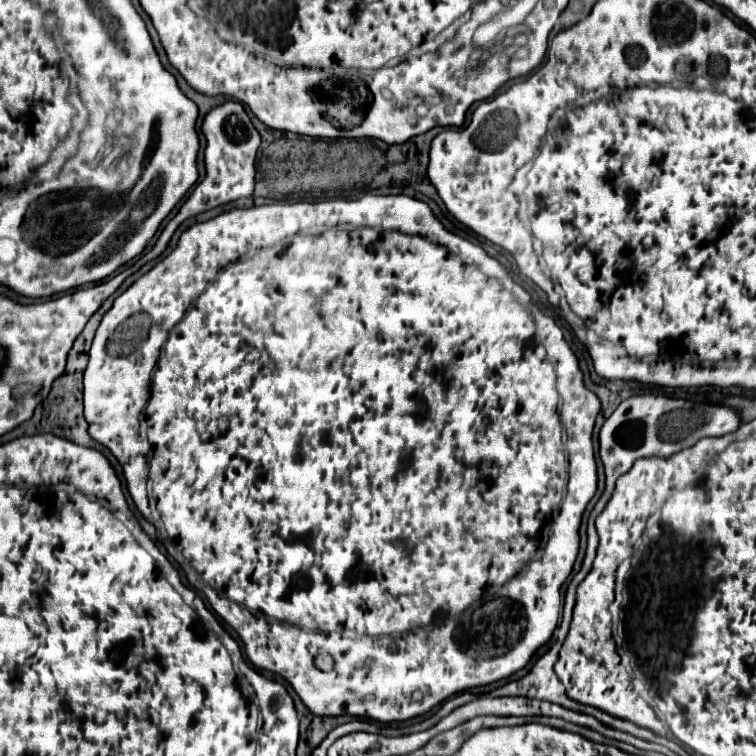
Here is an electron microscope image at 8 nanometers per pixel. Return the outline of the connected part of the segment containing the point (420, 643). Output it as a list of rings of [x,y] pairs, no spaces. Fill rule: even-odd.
[[[368,192],[362,198],[354,200],[328,198],[328,200],[319,202],[303,200],[292,204],[275,201],[272,204],[230,210],[230,212],[224,212],[208,222],[192,224],[190,228],[186,228],[182,232],[178,246],[164,260],[160,260],[150,272],[146,272],[142,278],[138,278],[128,290],[124,290],[114,300],[114,306],[104,314],[104,318],[96,330],[94,344],[92,344],[90,354],[88,354],[88,366],[84,372],[84,416],[88,422],[90,436],[96,442],[100,442],[102,446],[106,446],[118,458],[122,472],[124,472],[124,478],[126,478],[126,484],[128,484],[128,492],[130,492],[136,508],[142,512],[146,520],[156,527],[159,535],[168,536],[169,539],[158,539],[158,541],[165,545],[170,556],[174,556],[172,558],[184,571],[188,583],[192,584],[196,590],[202,590],[204,596],[208,598],[210,606],[214,608],[214,612],[238,632],[238,636],[244,642],[246,658],[252,662],[252,666],[258,670],[268,670],[272,674],[280,674],[286,682],[290,682],[290,686],[296,690],[300,700],[316,716],[350,714],[350,716],[362,716],[362,718],[372,718],[372,720],[380,720],[380,722],[410,720],[414,716],[426,714],[428,710],[432,710],[434,706],[438,706],[440,702],[444,702],[446,698],[450,698],[456,692],[484,686],[484,684],[490,684],[496,680],[504,680],[504,678],[512,676],[514,672],[522,670],[528,664],[528,660],[532,658],[532,654],[544,642],[550,640],[554,628],[558,626],[558,616],[560,616],[560,586],[570,576],[572,566],[574,566],[576,556],[578,556],[578,548],[580,548],[578,530],[580,530],[582,514],[584,514],[588,502],[596,494],[598,476],[596,476],[592,432],[594,432],[594,422],[596,422],[596,416],[600,414],[600,408],[602,408],[602,404],[600,404],[598,396],[586,388],[578,358],[570,350],[570,346],[564,339],[563,330],[556,324],[555,320],[540,312],[539,307],[532,302],[528,292],[510,278],[506,268],[500,266],[500,262],[496,262],[493,257],[489,256],[481,245],[448,232],[440,224],[440,220],[432,214],[428,204],[404,194],[385,196]],[[144,406],[146,406],[146,410],[144,410],[146,430],[140,430],[140,412]],[[488,590],[492,590],[494,596],[504,596],[510,600],[510,620],[498,620],[498,622],[504,622],[504,624],[498,624],[498,630],[496,630],[496,626],[490,630],[480,630],[478,636],[482,636],[482,638],[480,640],[476,636],[470,638],[470,644],[462,650],[454,638],[454,630],[458,626],[456,618],[472,602],[480,600]],[[318,654],[332,656],[334,664],[332,664],[330,672],[324,672],[314,664],[314,658]]]

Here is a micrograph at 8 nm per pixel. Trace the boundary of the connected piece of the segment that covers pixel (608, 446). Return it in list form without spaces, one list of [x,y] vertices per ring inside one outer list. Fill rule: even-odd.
[[[640,394],[624,400],[600,430],[600,458],[606,468],[606,490],[592,510],[587,522],[586,554],[596,554],[599,537],[595,521],[612,496],[614,482],[620,474],[628,472],[638,458],[672,456],[684,448],[694,446],[704,436],[724,436],[736,432],[742,424],[742,414],[724,404],[690,402],[682,398],[668,398],[662,394]]]

